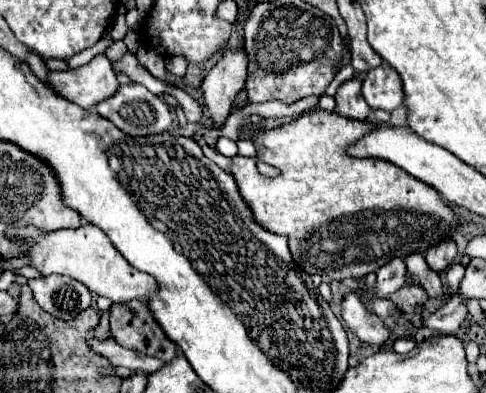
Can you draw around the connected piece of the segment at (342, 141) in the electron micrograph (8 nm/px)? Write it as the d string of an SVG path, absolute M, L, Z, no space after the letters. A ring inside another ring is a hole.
M314 110L288 124L282 124L280 128L250 130L258 158L264 164L274 166L278 170L278 176L262 176L256 168L254 158L232 158L228 172L236 180L242 200L246 200L246 204L252 208L252 218L262 228L286 236L294 262L308 274L328 276L336 282L342 282L344 278L362 278L388 264L388 260L392 260L394 256L404 258L406 254L416 250L424 252L430 246L452 238L454 228L458 226L454 212L428 184L412 178L402 168L392 166L386 160L352 158L346 154L346 148L372 128L374 126L368 122L350 120L336 112Z

